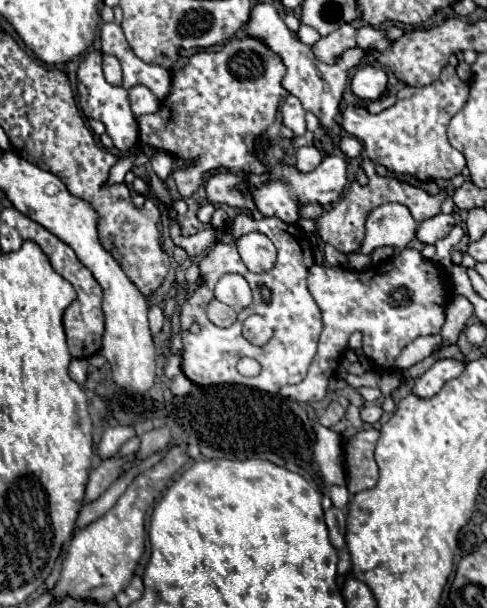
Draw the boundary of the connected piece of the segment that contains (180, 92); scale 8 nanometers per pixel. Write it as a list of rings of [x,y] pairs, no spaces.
[[[253,36],[231,38],[227,40],[221,52],[195,52],[189,62],[173,74],[171,94],[161,102],[161,110],[149,116],[137,118],[139,122],[139,144],[143,150],[165,150],[171,156],[183,158],[187,162],[185,168],[175,170],[175,184],[183,198],[193,196],[195,190],[203,184],[205,174],[227,168],[233,172],[253,172],[259,174],[263,168],[271,168],[283,160],[283,138],[279,134],[281,128],[281,102],[289,96],[289,92],[281,86],[285,76],[285,64],[281,58],[265,46],[261,40]]]

